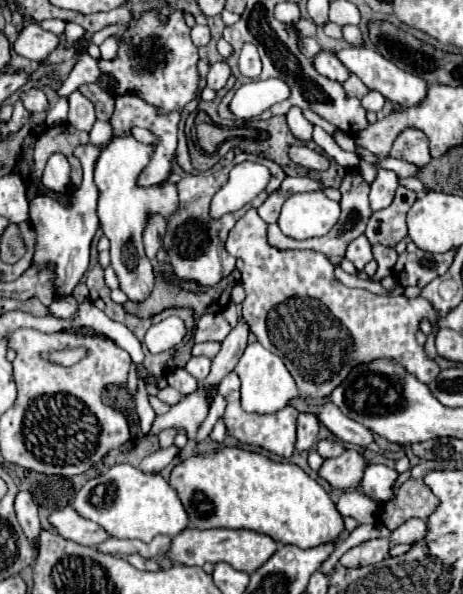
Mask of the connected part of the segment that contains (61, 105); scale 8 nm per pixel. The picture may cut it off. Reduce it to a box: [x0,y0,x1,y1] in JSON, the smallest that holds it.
[47,97,69,127]

